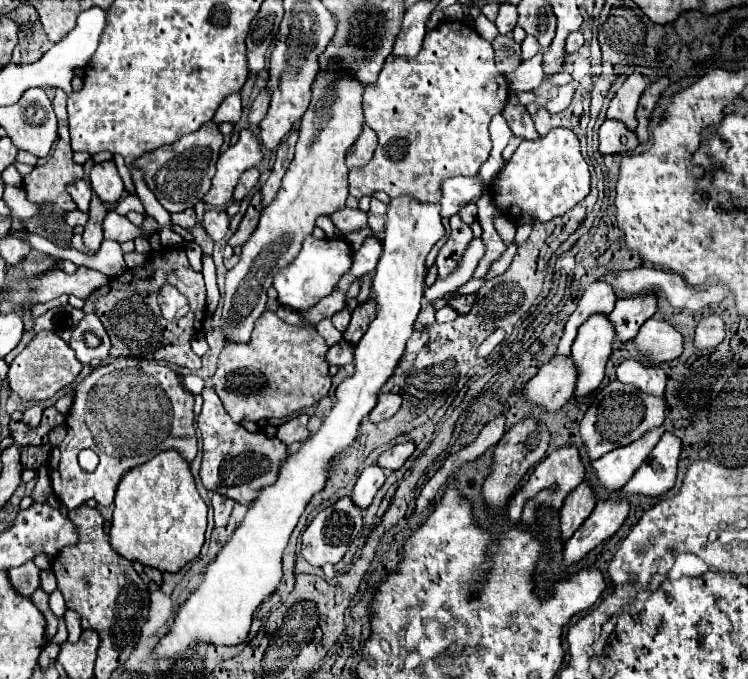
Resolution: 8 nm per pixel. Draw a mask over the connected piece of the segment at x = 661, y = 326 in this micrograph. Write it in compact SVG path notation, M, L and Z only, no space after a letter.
M650 318L648 322L644 322L644 326L640 328L638 336L634 338L634 348L636 348L636 352L646 356L648 364L670 362L670 360L674 360L674 358L678 358L682 354L682 334L678 330L674 330L662 318Z

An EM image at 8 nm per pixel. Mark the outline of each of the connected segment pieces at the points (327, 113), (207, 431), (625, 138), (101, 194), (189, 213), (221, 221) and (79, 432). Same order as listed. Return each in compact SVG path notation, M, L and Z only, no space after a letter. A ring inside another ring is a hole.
M328 68L320 72L312 84L312 102L302 116L300 122L300 138L296 144L296 156L288 168L288 172L282 178L282 186L276 194L276 198L262 210L258 228L248 238L248 242L242 246L240 262L226 272L226 294L224 294L224 306L222 306L222 318L220 318L220 330L226 338L226 342L248 342L250 332L254 328L256 318L266 310L266 292L272 286L274 276L286 268L296 254L302 248L302 242L308 234L314 230L314 222L318 216L330 216L332 212L346 206L348 198L348 168L344 164L346 148L350 148L362 126L364 126L364 114L362 114L362 92L364 86L360 82L354 82L354 78L338 76L340 72L336 68Z
M210 386L202 390L202 398L204 404L198 416L198 428L204 444L200 468L202 484L210 492L218 492L248 506L256 496L256 490L260 490L260 486L272 484L276 480L280 462L288 456L286 444L278 438L268 438L262 432L248 432L244 426L234 424L232 418L228 418L228 412L224 410L220 398L216 398L216 392Z
M606 118L604 124L598 130L600 146L598 150L602 154L624 154L638 146L638 138L632 130L628 130L622 122Z
M114 162L96 164L90 172L90 184L92 190L98 194L98 198L106 204L116 204L122 198L124 184Z
M192 208L184 210L182 214L172 214L170 220L172 220L172 224L178 224L178 226L182 226L182 228L186 228L186 230L194 228L196 222L198 222L198 220L196 220L196 212L194 212Z
M210 208L204 212L204 218L202 218L202 228L206 230L206 234L216 242L216 240L222 240L226 236L226 230L228 230L228 216L222 208Z
M114 358L96 368L76 386L76 400L66 418L66 430L64 442L50 454L48 472L54 494L68 510L76 510L90 498L102 506L112 504L118 478L160 450L174 448L186 462L192 462L198 452L194 396L182 388L178 374L170 366L156 360ZM82 448L92 448L100 456L94 472L84 472L78 466L76 456Z

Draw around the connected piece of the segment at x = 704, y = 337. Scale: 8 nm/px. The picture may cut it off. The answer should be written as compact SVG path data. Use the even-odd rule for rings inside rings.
M712 314L708 318L702 318L696 326L694 346L698 350L710 350L716 348L724 340L724 322L718 314Z

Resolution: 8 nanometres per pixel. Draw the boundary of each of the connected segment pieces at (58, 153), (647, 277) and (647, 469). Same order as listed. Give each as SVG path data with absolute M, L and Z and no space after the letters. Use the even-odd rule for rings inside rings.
M56 90L56 96L54 96L54 112L56 112L56 118L58 118L58 134L60 134L60 140L52 152L52 156L48 156L42 164L38 164L26 178L24 178L24 184L26 184L26 194L28 194L28 200L32 202L38 202L38 204L44 204L44 202L52 202L54 206L48 210L44 208L42 214L52 214L56 218L60 218L62 212L66 210L74 210L76 204L74 200L70 198L70 194L66 192L66 186L70 186L72 182L80 180L82 178L82 166L80 164L74 164L72 162L72 148L70 148L70 136L68 136L68 116L66 116L66 94L64 90Z
M640 266L640 268L634 268L634 270L620 270L620 272L606 272L604 278L602 278L606 284L610 284L614 290L622 290L630 296L640 296L640 294L648 294L650 290L652 292L660 292L664 294L664 298L670 302L670 306L674 308L690 308L694 312L702 310L704 306L712 304L712 302L720 302L724 296L726 296L726 290L722 286L710 286L708 290L696 290L696 288L690 288L684 278L676 272L666 272L666 270L660 270L660 268L648 268L648 266Z
M666 432L654 446L652 454L634 472L634 478L620 490L622 496L628 498L632 494L640 496L666 494L676 482L680 446L682 446L680 438Z

